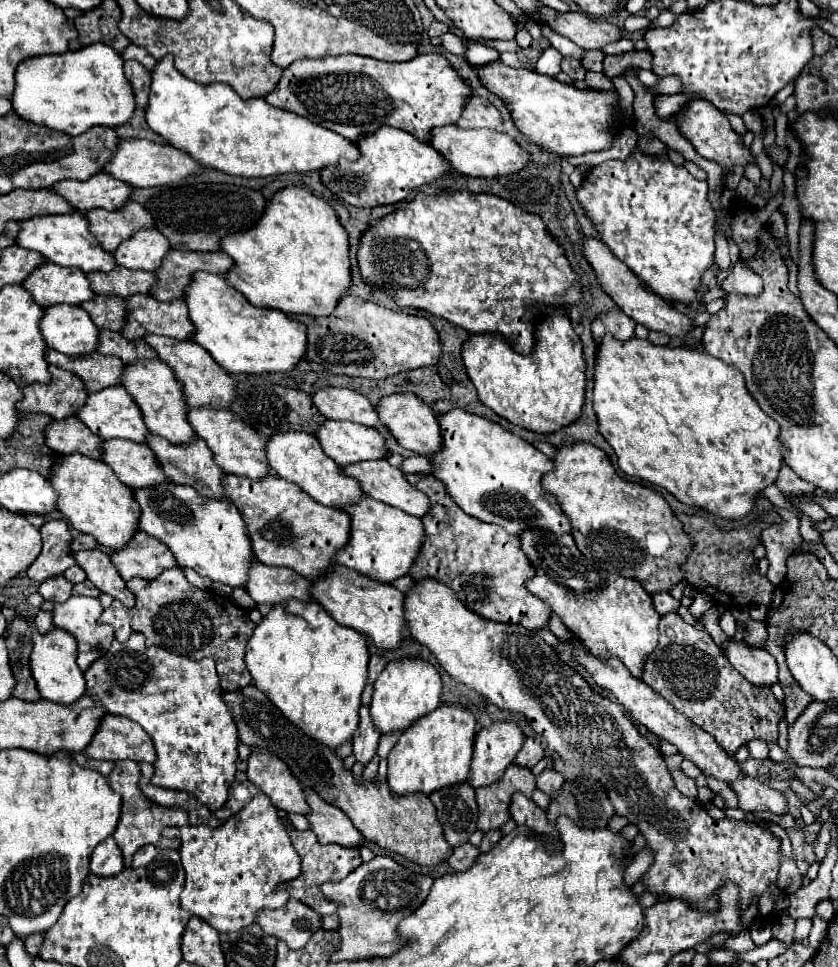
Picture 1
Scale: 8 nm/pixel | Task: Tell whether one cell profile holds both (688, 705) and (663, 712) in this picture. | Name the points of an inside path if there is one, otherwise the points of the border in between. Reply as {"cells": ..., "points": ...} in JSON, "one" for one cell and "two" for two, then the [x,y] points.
{"cells":"two","points":[[641,679],[654,692],[657,692],[670,702],[674,710],[683,714],[696,726],[702,728],[704,732],[710,734],[729,755],[734,755]]}

